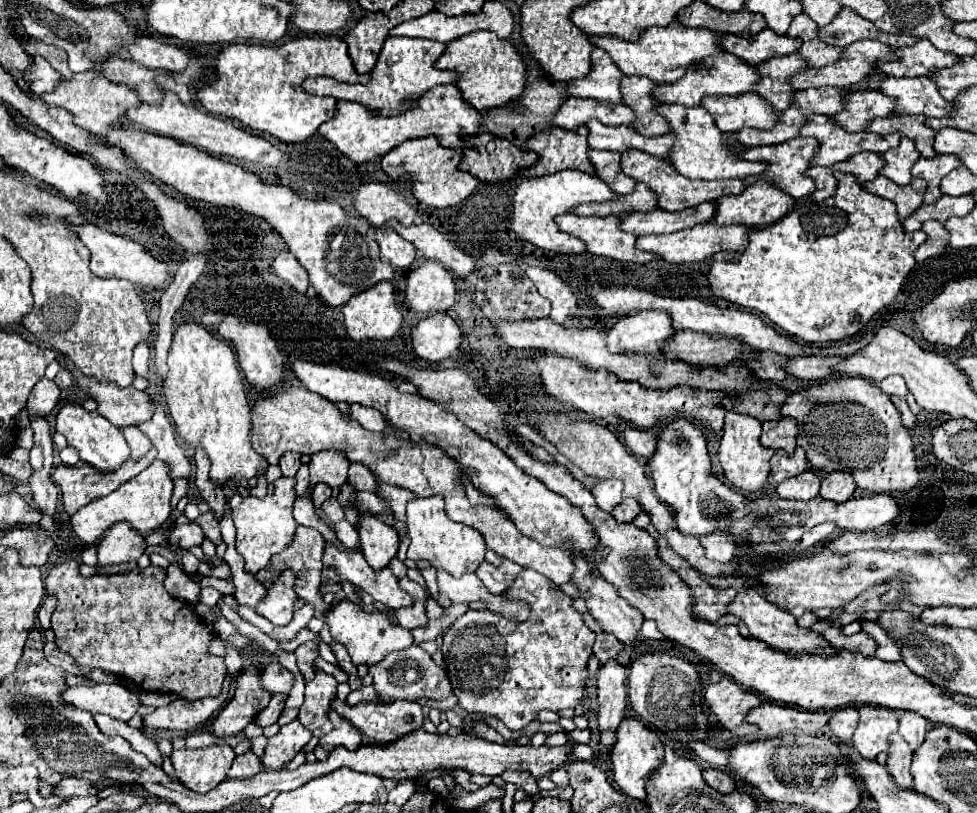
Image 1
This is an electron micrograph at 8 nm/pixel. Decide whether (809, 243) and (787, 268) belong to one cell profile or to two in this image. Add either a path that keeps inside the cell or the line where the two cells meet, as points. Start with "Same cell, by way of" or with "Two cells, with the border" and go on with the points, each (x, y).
Same cell, by way of (792, 255)

